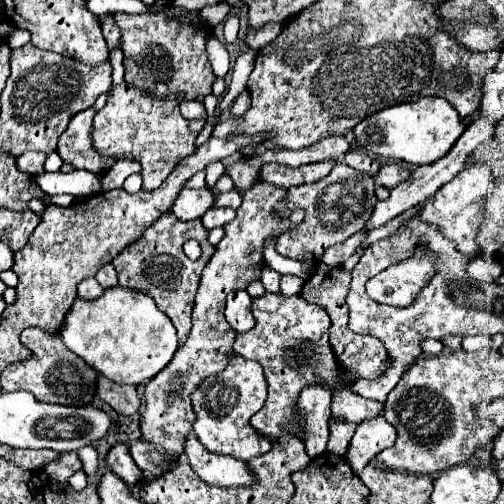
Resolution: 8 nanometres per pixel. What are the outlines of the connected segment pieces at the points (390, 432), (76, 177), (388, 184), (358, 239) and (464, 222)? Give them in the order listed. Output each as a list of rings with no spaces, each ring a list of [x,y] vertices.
[[[382,417],[362,421],[352,437],[346,461],[356,471],[356,475],[386,447],[392,447],[396,441],[396,429]]]
[[[76,169],[72,173],[40,173],[32,175],[32,181],[48,195],[70,193],[74,197],[88,197],[100,191],[100,175]]]
[[[384,163],[376,175],[376,183],[386,187],[386,189],[394,189],[400,181],[406,181],[410,177],[410,169],[406,169],[400,163]]]
[[[360,231],[348,238],[344,243],[333,245],[329,247],[320,262],[326,263],[331,267],[341,265],[355,252],[356,248],[366,239],[368,231]]]
[[[472,165],[462,169],[450,183],[446,183],[444,187],[440,187],[436,191],[436,195],[432,199],[426,201],[424,211],[420,213],[420,219],[428,225],[436,225],[442,235],[450,241],[454,241],[456,249],[468,259],[472,261],[476,255],[482,255],[484,249],[478,245],[476,237],[480,233],[480,227],[484,223],[484,215],[486,215],[486,197],[488,193],[494,191],[494,177],[492,171],[486,165]]]

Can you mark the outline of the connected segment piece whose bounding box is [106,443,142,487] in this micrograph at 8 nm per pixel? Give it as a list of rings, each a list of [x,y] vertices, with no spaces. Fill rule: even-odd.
[[[116,443],[106,453],[106,467],[108,471],[116,473],[128,487],[134,487],[142,479],[142,471],[134,467],[134,459],[130,459],[130,451],[126,443]]]

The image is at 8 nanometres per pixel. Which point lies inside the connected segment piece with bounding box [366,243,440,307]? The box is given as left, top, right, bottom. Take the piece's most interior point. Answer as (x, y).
(398, 285)

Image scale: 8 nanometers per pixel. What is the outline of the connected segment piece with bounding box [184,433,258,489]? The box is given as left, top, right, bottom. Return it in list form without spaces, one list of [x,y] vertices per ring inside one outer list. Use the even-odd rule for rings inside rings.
[[[194,433],[188,435],[184,453],[188,455],[190,467],[210,485],[214,487],[250,487],[258,481],[252,467],[240,459],[222,457],[206,451]]]

